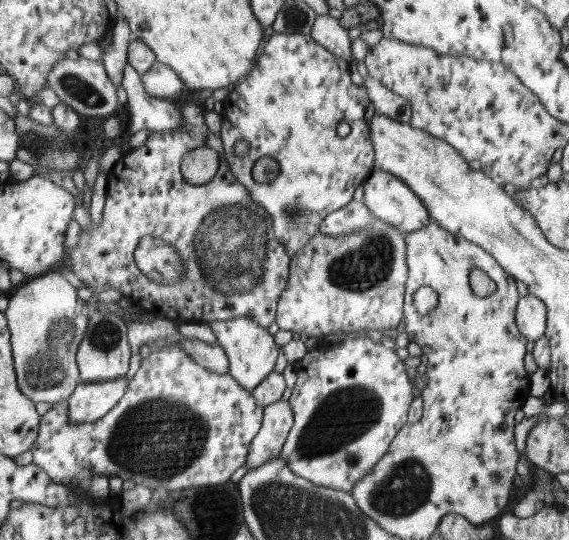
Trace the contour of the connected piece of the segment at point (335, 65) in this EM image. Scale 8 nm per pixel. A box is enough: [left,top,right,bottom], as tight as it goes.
[220,33,375,255]

